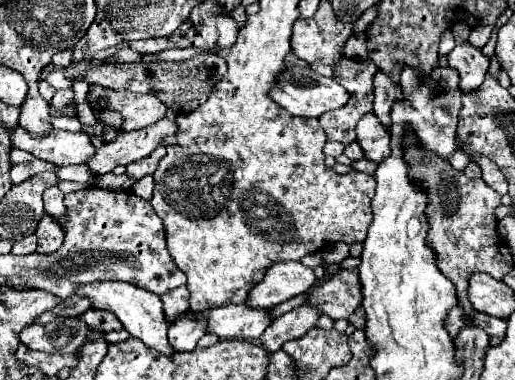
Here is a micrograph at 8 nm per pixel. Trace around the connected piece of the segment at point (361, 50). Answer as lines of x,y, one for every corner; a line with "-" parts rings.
353,34
347,40
345,58
359,58
359,60
365,60
367,58
367,46
365,46
365,36
363,34
359,34
359,36

